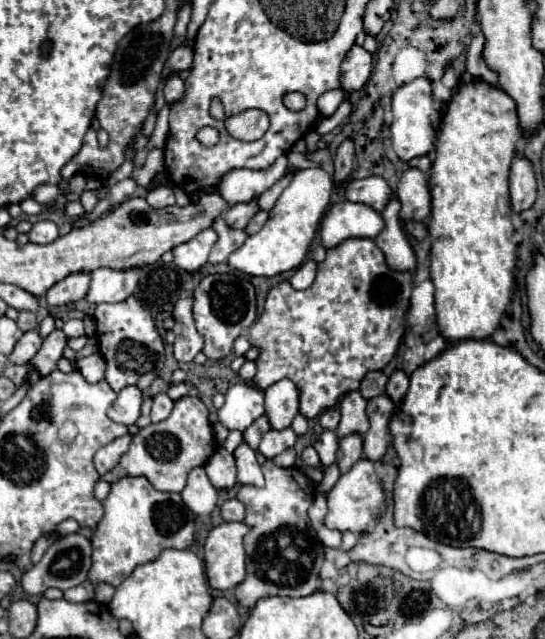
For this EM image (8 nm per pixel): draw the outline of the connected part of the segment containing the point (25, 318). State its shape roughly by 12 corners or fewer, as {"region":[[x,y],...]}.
{"region":[[18,311],[16,319],[22,331],[38,329],[38,319],[32,311]]}

